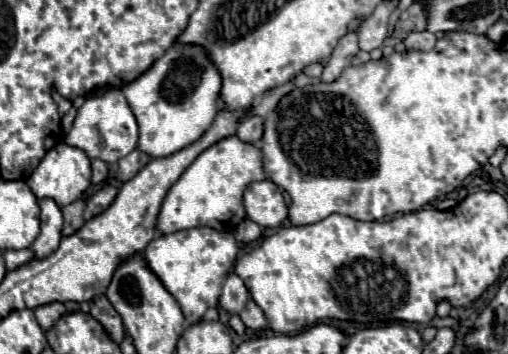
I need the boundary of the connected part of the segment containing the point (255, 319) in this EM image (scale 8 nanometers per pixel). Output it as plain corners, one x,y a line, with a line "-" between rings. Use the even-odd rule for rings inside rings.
253,300
247,302
245,310
243,310
239,316
241,316
243,324
245,324
247,328
251,328
251,330
261,330
261,328
267,326
267,318
265,318
263,310
259,310
259,306
257,306

